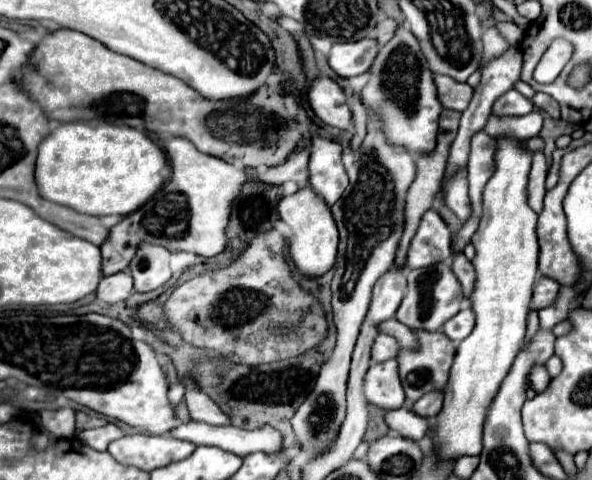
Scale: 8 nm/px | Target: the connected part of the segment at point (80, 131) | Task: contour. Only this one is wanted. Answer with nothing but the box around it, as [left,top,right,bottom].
[35,122,165,216]

